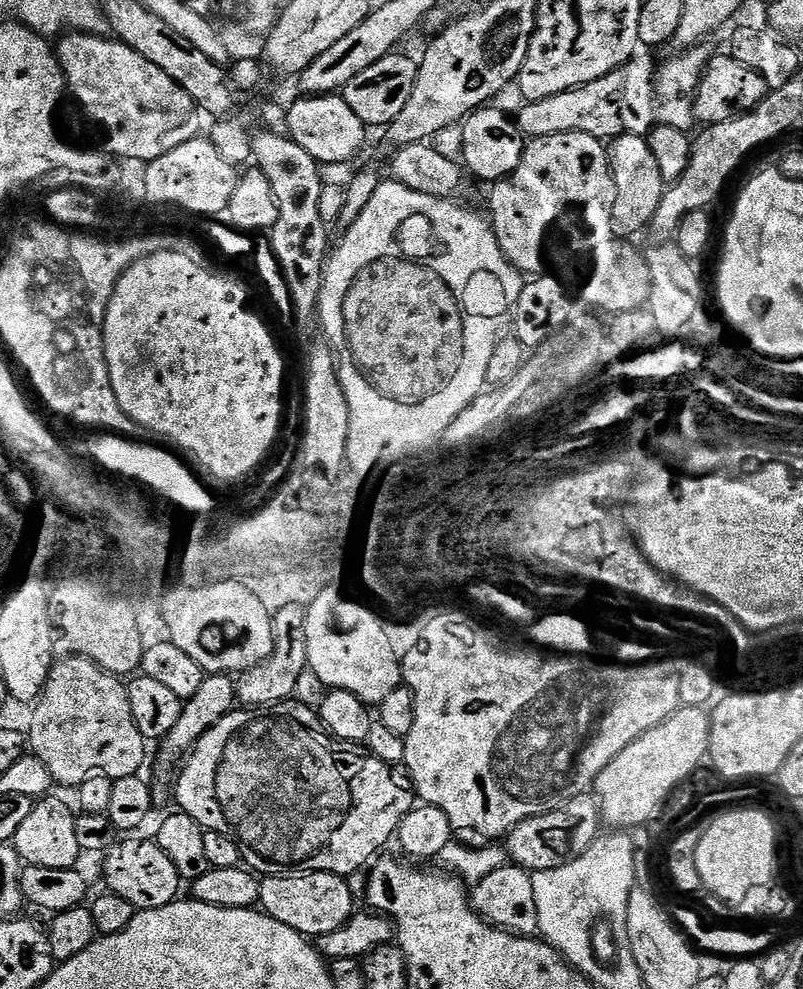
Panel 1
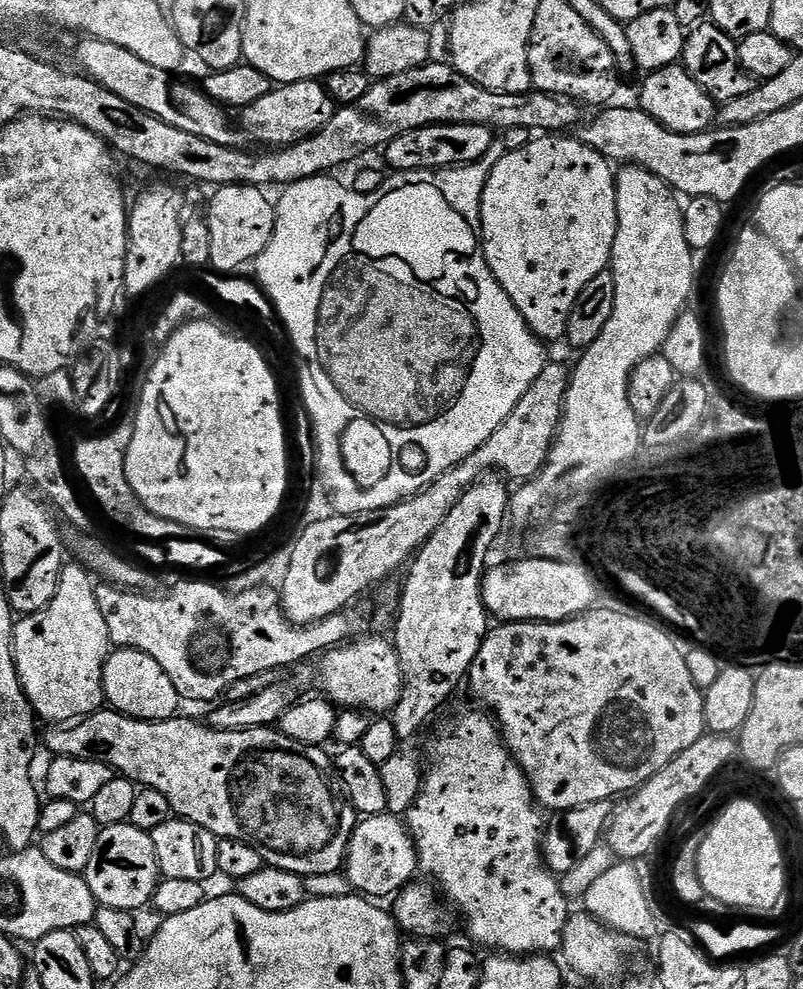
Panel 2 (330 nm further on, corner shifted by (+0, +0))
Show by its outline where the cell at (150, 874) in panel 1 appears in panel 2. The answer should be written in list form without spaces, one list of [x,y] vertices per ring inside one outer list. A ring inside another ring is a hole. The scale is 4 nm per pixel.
[[[127,822],[101,827],[98,846],[94,846],[90,866],[86,866],[82,875],[99,907],[127,912],[149,907],[156,893],[156,885],[162,879],[151,835]]]

